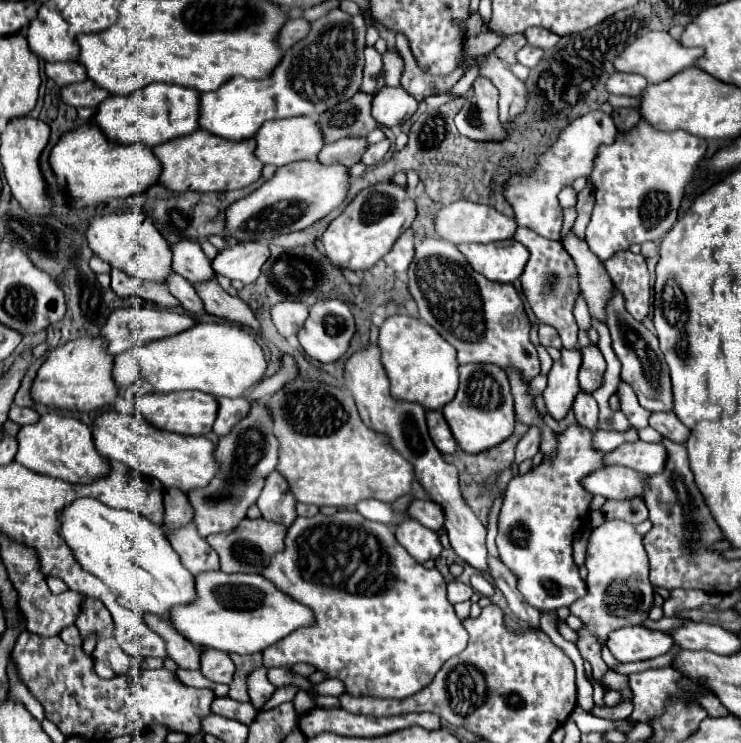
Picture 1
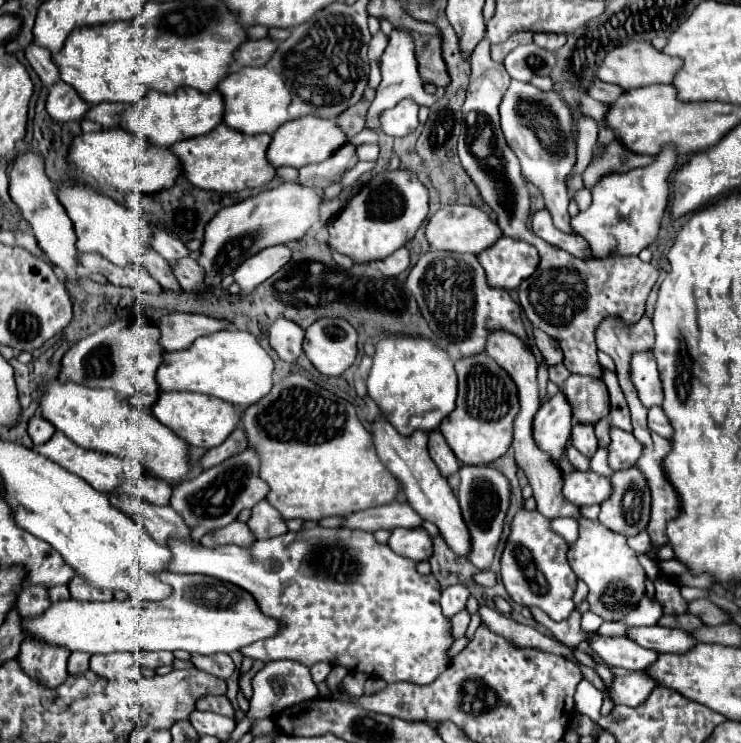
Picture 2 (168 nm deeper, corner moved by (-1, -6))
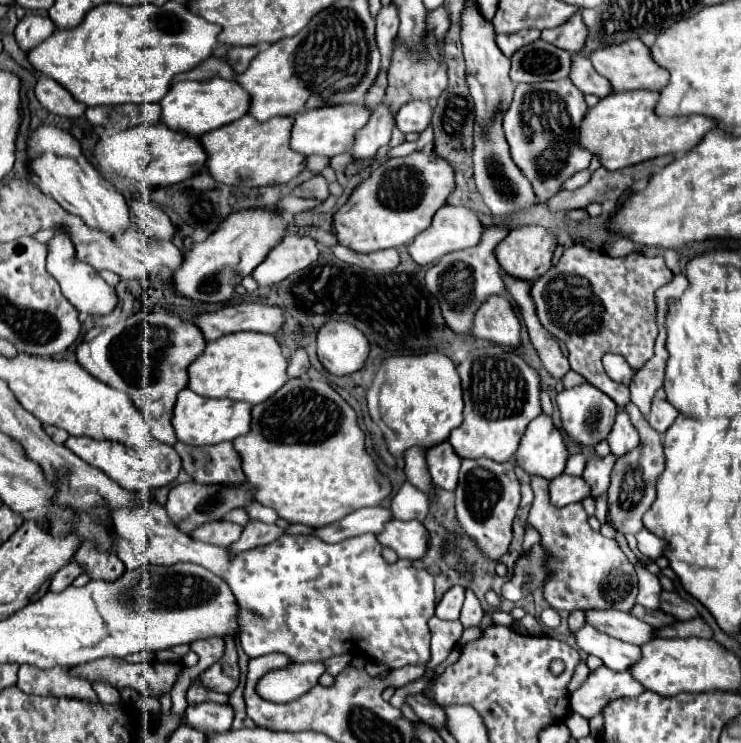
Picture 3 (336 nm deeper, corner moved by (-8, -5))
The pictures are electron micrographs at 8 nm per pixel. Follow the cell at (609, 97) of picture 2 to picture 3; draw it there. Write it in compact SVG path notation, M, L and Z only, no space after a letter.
M580 53L572 55L570 79L584 95L592 93L592 95L598 95L598 97L606 97L606 95L612 93L612 87L608 85L608 81L604 77L596 75L590 59L580 55Z

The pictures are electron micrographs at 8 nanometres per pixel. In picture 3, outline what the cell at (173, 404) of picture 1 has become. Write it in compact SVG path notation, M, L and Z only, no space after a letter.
M190 389L178 393L178 401L174 407L172 425L176 429L176 437L188 445L216 445L222 441L232 441L250 431L250 411L252 405L244 401L232 399L208 399L196 395Z

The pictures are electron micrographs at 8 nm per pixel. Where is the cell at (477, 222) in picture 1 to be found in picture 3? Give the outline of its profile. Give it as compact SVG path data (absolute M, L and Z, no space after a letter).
M444 205L442 209L436 211L432 225L428 229L424 229L420 235L416 235L416 239L408 245L408 255L418 265L430 265L430 263L438 261L440 257L444 257L446 253L474 247L480 241L480 237L482 237L482 225L474 211L470 211L466 207Z

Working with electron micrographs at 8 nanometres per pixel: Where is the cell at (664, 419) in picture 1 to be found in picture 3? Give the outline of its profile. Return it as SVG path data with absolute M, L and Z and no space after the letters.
M654 399L652 401L652 409L650 409L650 415L648 415L648 423L658 431L658 433L664 433L678 417L678 411L668 403L668 401L660 401L660 399Z

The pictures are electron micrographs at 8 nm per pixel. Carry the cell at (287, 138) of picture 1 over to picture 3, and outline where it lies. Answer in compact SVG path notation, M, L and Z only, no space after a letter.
M340 103L340 107L320 107L320 109L296 113L290 147L298 153L300 151L326 151L326 153L316 153L316 155L326 155L326 157L342 155L352 147L356 131L368 123L370 115L372 115L372 109L368 109L364 103Z

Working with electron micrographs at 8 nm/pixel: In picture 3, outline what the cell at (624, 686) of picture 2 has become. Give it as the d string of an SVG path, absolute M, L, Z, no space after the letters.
M600 667L590 671L588 679L570 695L570 709L578 711L584 717L594 717L602 713L602 709L618 697L636 697L644 691L644 687L634 681L634 677L624 671L610 671L608 667Z

